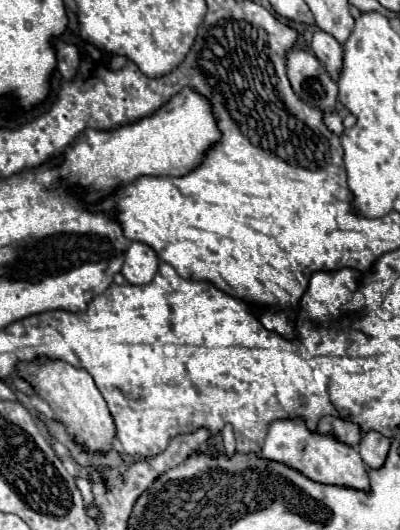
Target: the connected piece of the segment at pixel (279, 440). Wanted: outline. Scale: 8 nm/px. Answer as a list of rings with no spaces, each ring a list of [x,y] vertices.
[[[277,420],[269,426],[269,434],[265,440],[265,446],[261,450],[261,458],[283,462],[285,466],[291,466],[293,470],[299,470],[303,476],[311,478],[319,484],[331,484],[331,486],[347,486],[353,490],[369,492],[369,474],[367,464],[361,460],[355,448],[341,444],[331,434],[317,434],[309,432],[303,424],[303,420]]]

